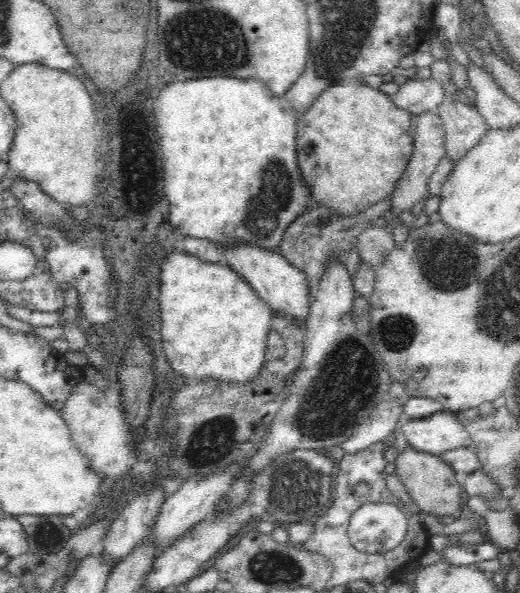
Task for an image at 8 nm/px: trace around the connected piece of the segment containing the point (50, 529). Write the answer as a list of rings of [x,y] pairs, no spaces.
[[[20,515],[16,520],[27,534],[29,553],[58,554],[71,537],[71,530],[55,515]]]

